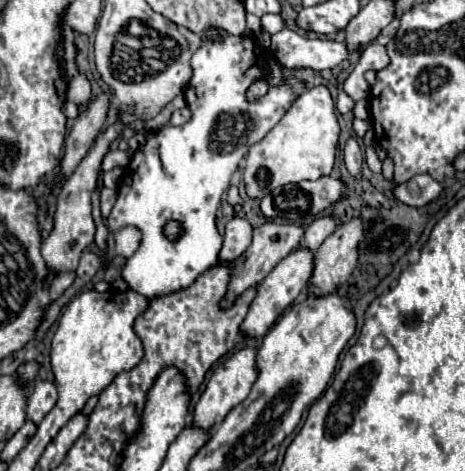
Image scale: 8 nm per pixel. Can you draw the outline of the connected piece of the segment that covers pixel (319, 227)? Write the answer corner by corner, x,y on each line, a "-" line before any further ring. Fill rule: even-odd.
331,215
317,217
317,219
305,229
301,247
309,249
309,251
317,251
319,245
321,245
321,243
323,243
335,229
337,229
337,221
335,221
335,217
331,217

